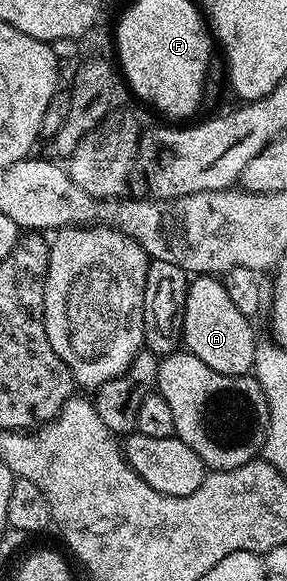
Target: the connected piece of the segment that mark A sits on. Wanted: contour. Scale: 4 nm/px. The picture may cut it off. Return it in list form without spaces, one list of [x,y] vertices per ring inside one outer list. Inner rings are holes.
[[[198,275],[188,284],[184,310],[180,314],[180,338],[184,350],[190,351],[203,365],[211,365],[224,375],[248,375],[253,370],[254,352],[259,339],[253,336],[250,316],[235,307],[220,278]]]

